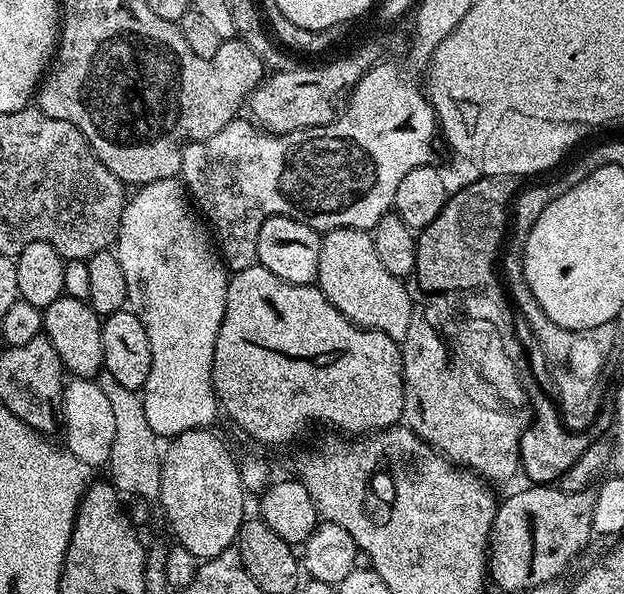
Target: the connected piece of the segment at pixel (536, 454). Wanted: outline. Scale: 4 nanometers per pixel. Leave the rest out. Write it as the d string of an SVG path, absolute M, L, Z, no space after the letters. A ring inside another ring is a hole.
M536 383L527 386L526 396L532 400L532 422L527 422L520 439L520 469L531 484L551 486L566 471L577 468L585 460L589 434L564 425L561 412L553 400Z

